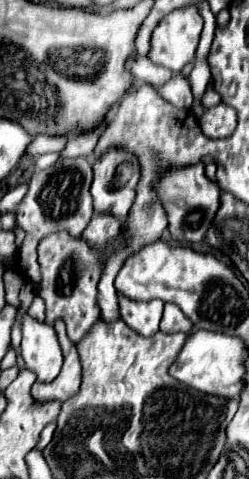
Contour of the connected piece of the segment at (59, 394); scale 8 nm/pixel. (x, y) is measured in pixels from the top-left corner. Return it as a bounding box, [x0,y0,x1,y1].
[31,320,81,402]

